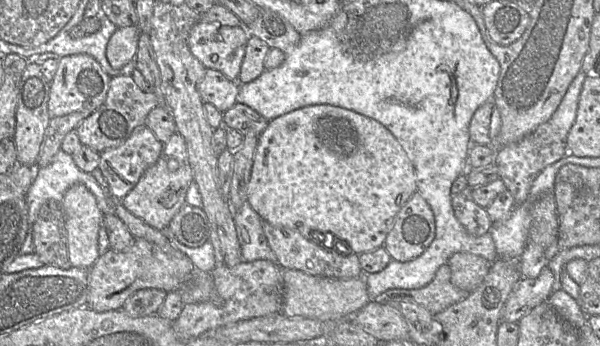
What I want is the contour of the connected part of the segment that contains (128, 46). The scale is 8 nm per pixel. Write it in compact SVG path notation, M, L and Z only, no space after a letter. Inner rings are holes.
M138 26L119 27L115 30L106 47L106 57L113 69L119 70L135 59L140 33Z

